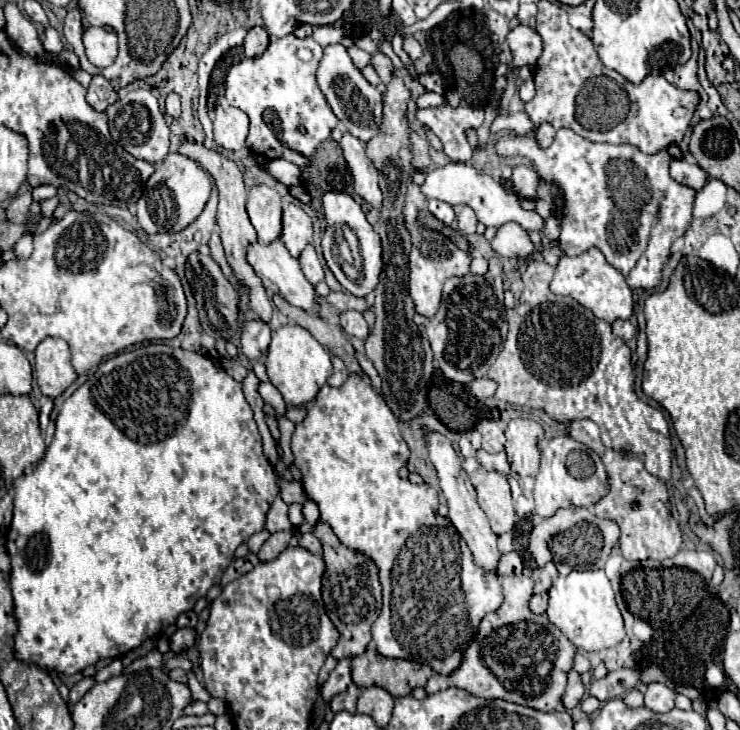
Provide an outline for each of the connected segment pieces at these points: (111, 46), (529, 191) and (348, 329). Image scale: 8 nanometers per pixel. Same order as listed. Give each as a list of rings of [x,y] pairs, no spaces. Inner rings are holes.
[[[85,28],[83,30],[83,46],[91,64],[105,68],[117,56],[117,36],[107,32],[105,28]]]
[[[527,166],[513,168],[511,182],[513,182],[513,190],[515,190],[515,194],[519,198],[529,198],[529,200],[535,200],[537,198],[539,174],[533,168],[527,168]]]
[[[349,310],[349,312],[341,314],[341,328],[345,330],[345,334],[357,336],[361,340],[365,340],[369,336],[369,326],[367,326],[363,314],[357,310]]]

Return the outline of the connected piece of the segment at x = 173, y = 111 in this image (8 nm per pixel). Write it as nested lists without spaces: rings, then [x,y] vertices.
[[[169,94],[167,102],[165,102],[165,114],[169,118],[179,118],[181,116],[181,102],[177,94]]]

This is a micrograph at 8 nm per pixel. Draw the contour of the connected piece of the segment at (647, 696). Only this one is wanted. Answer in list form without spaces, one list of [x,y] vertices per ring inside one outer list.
[[[650,683],[644,693],[644,705],[655,712],[667,712],[675,706],[675,692],[671,688],[667,688],[665,684]]]

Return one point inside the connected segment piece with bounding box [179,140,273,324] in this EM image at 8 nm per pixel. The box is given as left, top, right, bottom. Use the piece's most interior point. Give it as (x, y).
(237, 232)

